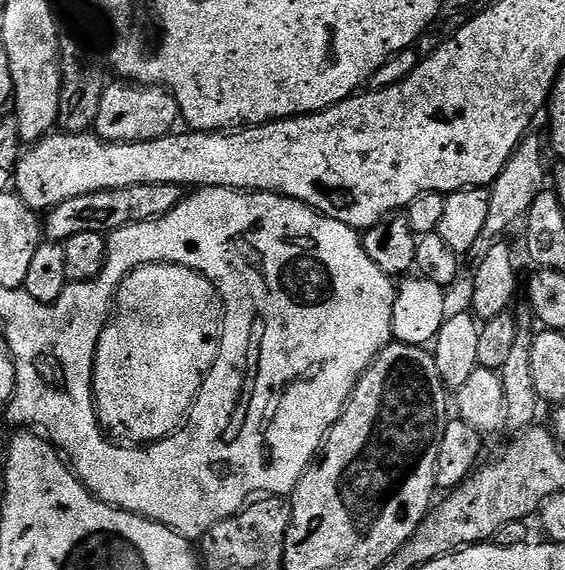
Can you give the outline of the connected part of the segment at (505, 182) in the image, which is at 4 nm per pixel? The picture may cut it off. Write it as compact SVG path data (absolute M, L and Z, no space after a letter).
M534 133L526 134L525 138L521 140L521 144L513 151L513 156L507 161L507 165L499 173L499 177L492 183L489 196L491 197L491 206L487 213L487 222L483 225L483 233L479 233L479 241L475 241L475 245L471 245L469 255L474 260L480 261L491 248L506 238L505 230L508 227L513 227L524 220L525 215L531 209L531 201L535 201L535 197L546 190L547 187L547 167L541 164L541 143L543 147L543 139Z

